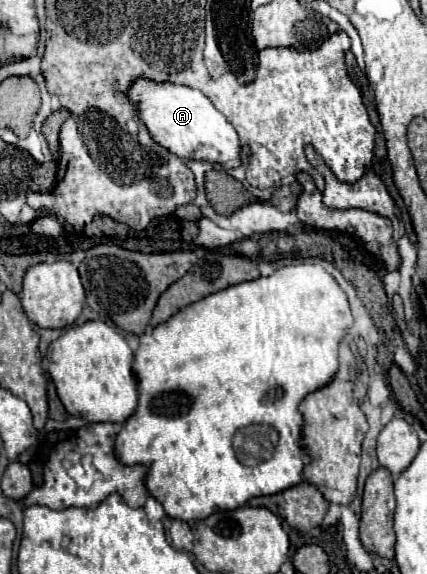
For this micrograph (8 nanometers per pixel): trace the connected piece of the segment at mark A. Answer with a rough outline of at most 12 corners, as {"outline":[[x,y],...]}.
{"outline":[[141,78],[129,98],[183,160],[241,166],[237,130],[203,92]]}

